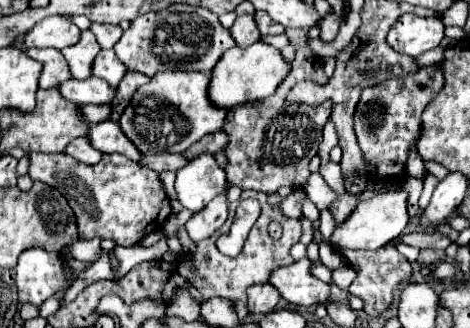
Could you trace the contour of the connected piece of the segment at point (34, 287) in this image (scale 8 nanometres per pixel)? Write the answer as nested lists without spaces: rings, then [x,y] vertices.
[[[44,249],[24,251],[16,265],[16,285],[22,303],[40,307],[50,295],[66,289],[62,255]]]

